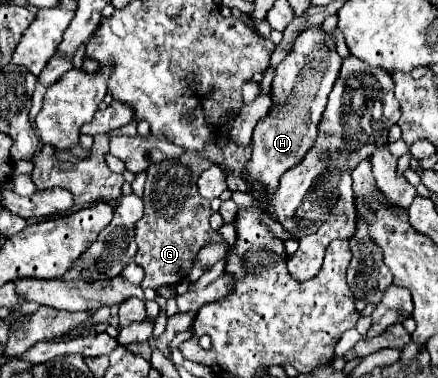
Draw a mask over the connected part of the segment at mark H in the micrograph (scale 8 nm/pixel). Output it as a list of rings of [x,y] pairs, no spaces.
[[[320,28],[304,30],[286,60],[278,64],[270,92],[274,106],[254,130],[250,144],[252,158],[250,166],[246,166],[250,178],[254,178],[254,182],[262,182],[262,190],[258,190],[256,194],[258,198],[270,198],[270,194],[278,190],[282,174],[300,164],[314,144],[316,128],[322,118],[322,110],[326,108],[326,98],[334,86],[334,80],[338,78],[340,64],[342,58],[336,52],[332,34],[326,34]]]

